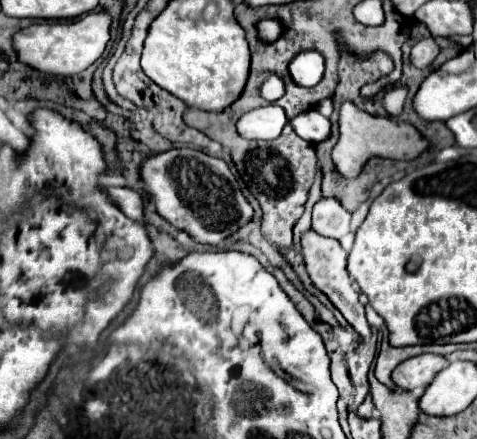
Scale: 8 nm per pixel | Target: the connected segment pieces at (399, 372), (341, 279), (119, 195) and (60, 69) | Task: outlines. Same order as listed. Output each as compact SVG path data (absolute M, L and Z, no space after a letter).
M420 354L400 362L392 372L392 380L402 390L418 392L424 390L434 380L434 376L446 366L446 358L438 354Z
M312 228L306 230L300 238L300 246L302 246L302 256L306 262L306 272L312 280L312 284L324 292L328 296L328 300L342 312L342 316L352 324L352 328L362 336L368 338L370 336L370 326L366 322L366 314L364 314L364 306L358 300L358 292L352 288L352 280L348 276L346 270L346 250L340 246L340 242L336 238L326 238L316 234Z
M106 188L106 194L108 194L110 202L114 202L114 206L118 206L128 218L144 222L142 198L138 192L130 190L130 188Z
M100 10L80 16L78 20L72 22L66 20L66 22L30 24L28 28L22 28L12 36L12 48L18 54L18 62L24 62L38 72L56 76L74 76L100 58L100 54L106 48L106 42L110 40L108 30L110 30L110 16L104 10Z

